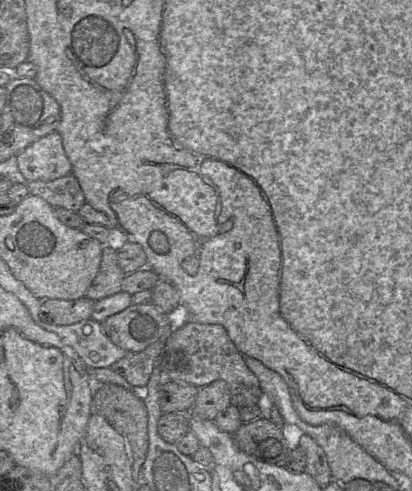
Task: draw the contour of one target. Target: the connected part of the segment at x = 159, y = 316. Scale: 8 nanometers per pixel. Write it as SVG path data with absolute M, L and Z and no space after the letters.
M153 303L131 304L101 322L101 329L119 348L138 353L156 342L169 324L169 316Z

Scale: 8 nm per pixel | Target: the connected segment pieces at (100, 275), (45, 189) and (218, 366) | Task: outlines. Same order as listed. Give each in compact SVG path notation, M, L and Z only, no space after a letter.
M115 242L103 247L99 271L86 292L86 297L98 301L122 291L125 273L118 263Z
M70 173L52 181L29 181L30 194L42 197L53 207L78 212L86 203L77 178Z
M186 323L172 331L161 354L157 358L157 368L163 380L184 382L202 388L216 380L228 384L231 405L245 408L264 400L259 380L248 368L245 359L229 338L226 329L218 324Z

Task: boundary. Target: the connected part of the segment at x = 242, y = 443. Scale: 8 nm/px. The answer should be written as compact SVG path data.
M261 417L243 423L234 433L233 439L237 447L257 460L286 467L286 456L289 448L283 430L269 419Z

